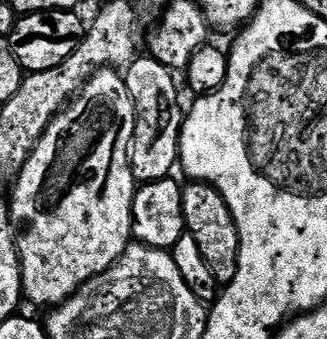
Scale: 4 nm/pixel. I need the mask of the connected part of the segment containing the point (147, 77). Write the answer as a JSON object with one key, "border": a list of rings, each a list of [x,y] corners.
{"border":[[[150,54],[140,55],[127,65],[125,79],[135,107],[135,129],[131,139],[131,169],[140,185],[166,180],[181,160],[185,108],[179,105],[176,73]]]}

